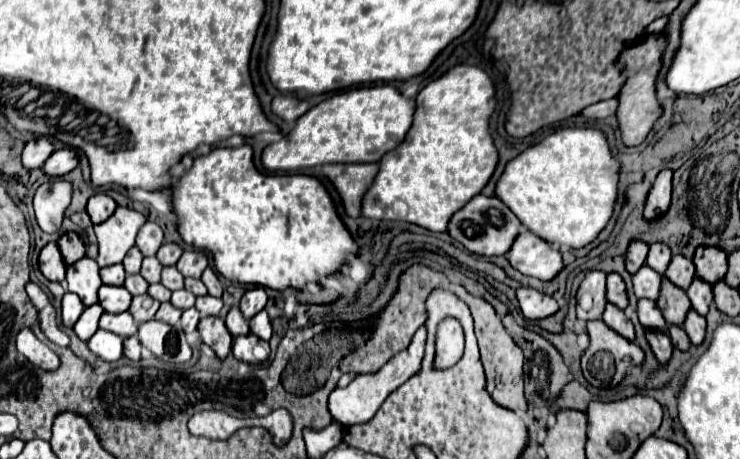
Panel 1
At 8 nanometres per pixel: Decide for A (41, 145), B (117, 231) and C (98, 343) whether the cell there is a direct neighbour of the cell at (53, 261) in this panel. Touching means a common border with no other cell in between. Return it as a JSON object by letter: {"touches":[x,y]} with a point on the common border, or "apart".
{"A":"apart","B":"apart","C":"apart"}

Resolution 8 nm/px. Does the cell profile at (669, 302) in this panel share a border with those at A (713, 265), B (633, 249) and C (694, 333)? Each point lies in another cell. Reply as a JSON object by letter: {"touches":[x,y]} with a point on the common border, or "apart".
{"A":"apart","B":"apart","C":{"touches":[685,316]}}

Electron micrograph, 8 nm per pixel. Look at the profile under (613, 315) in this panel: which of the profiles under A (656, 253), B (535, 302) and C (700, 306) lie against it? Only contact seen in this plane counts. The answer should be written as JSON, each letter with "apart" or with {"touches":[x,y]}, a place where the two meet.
{"A":"apart","B":"apart","C":"apart"}

